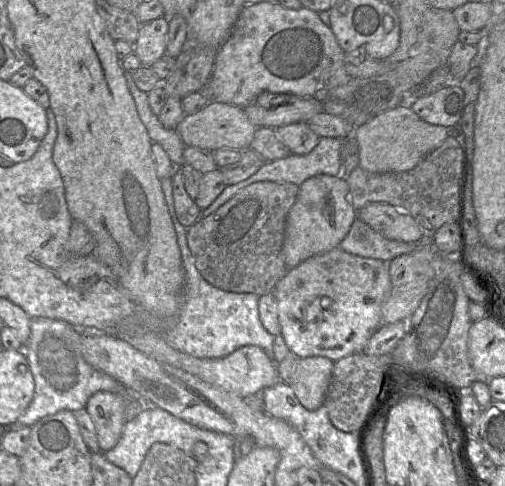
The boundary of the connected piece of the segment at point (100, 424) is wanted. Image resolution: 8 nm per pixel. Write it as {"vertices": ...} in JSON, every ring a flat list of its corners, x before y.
{"vertices":[[107,391,94,393,87,401,86,410,93,420,99,447,105,453,116,446,125,424,127,399]]}

